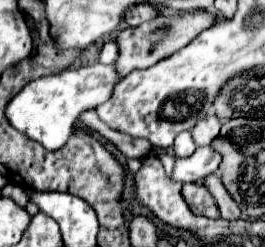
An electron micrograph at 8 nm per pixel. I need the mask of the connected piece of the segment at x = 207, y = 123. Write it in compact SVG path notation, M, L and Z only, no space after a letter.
M214 114L204 116L194 128L192 128L192 138L196 142L196 146L208 146L220 132L220 120Z

